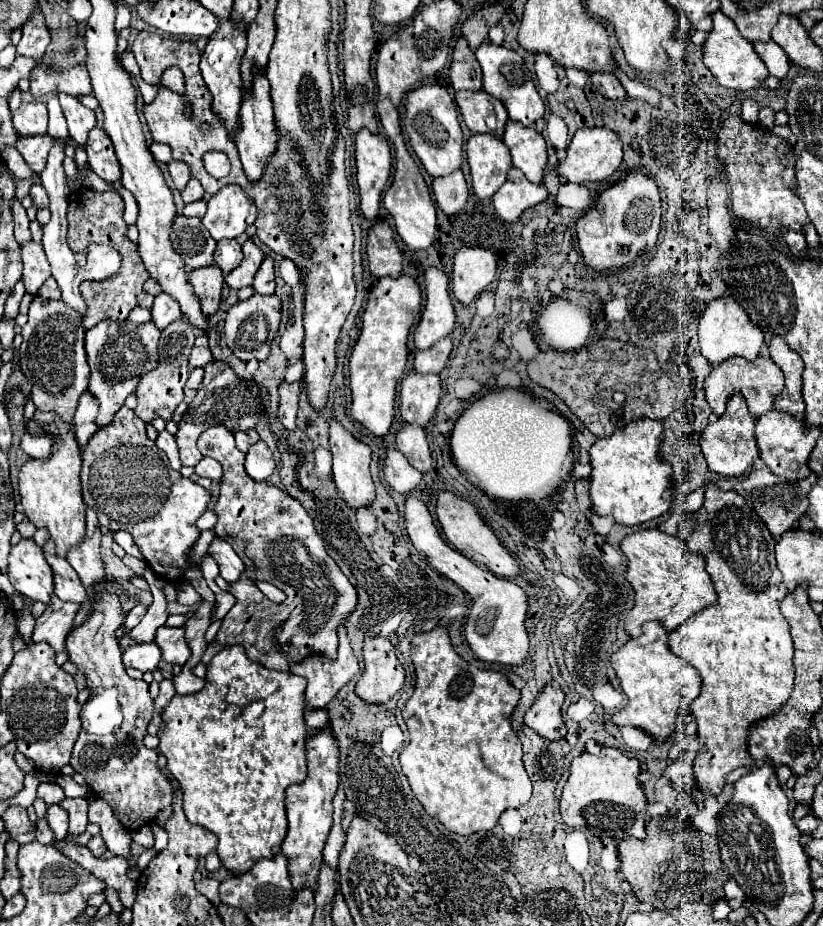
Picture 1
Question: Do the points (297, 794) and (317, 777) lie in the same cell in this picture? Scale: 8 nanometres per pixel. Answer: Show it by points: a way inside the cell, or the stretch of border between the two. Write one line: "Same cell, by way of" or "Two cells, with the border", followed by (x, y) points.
Same cell, by way of (309, 788)

